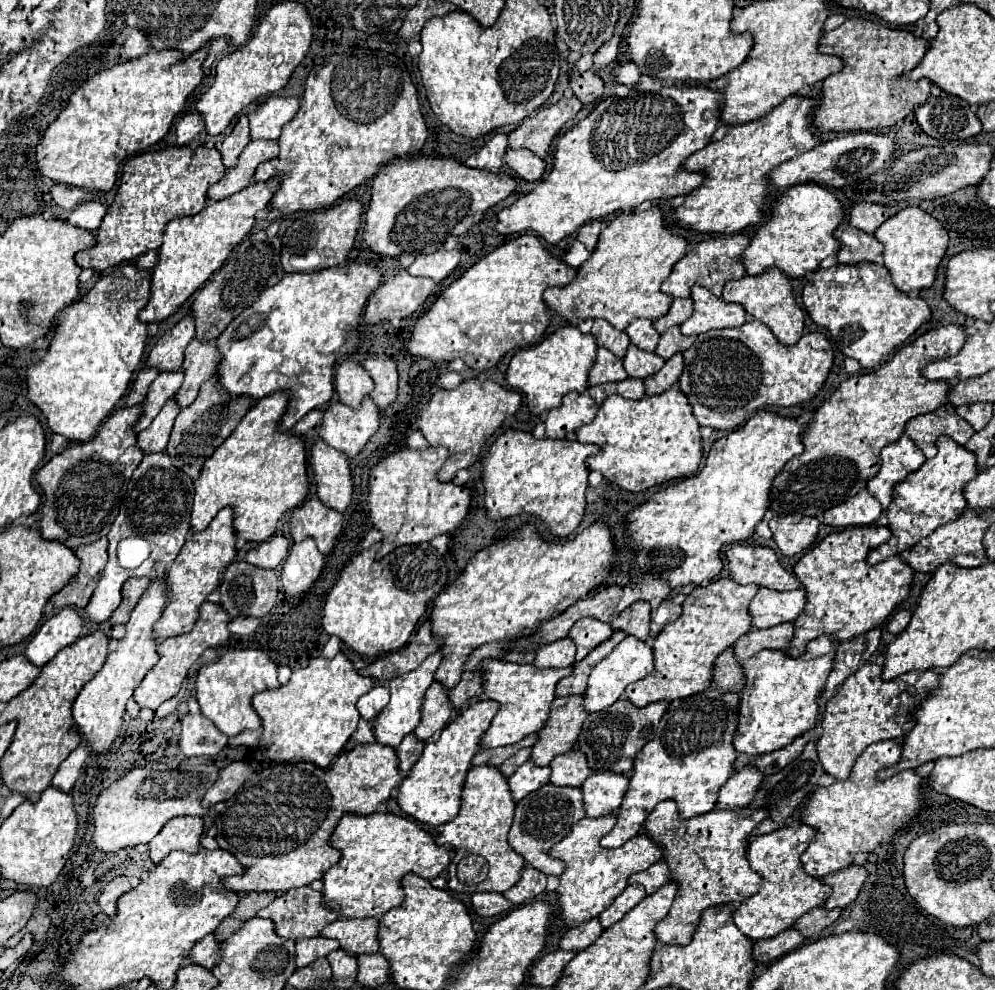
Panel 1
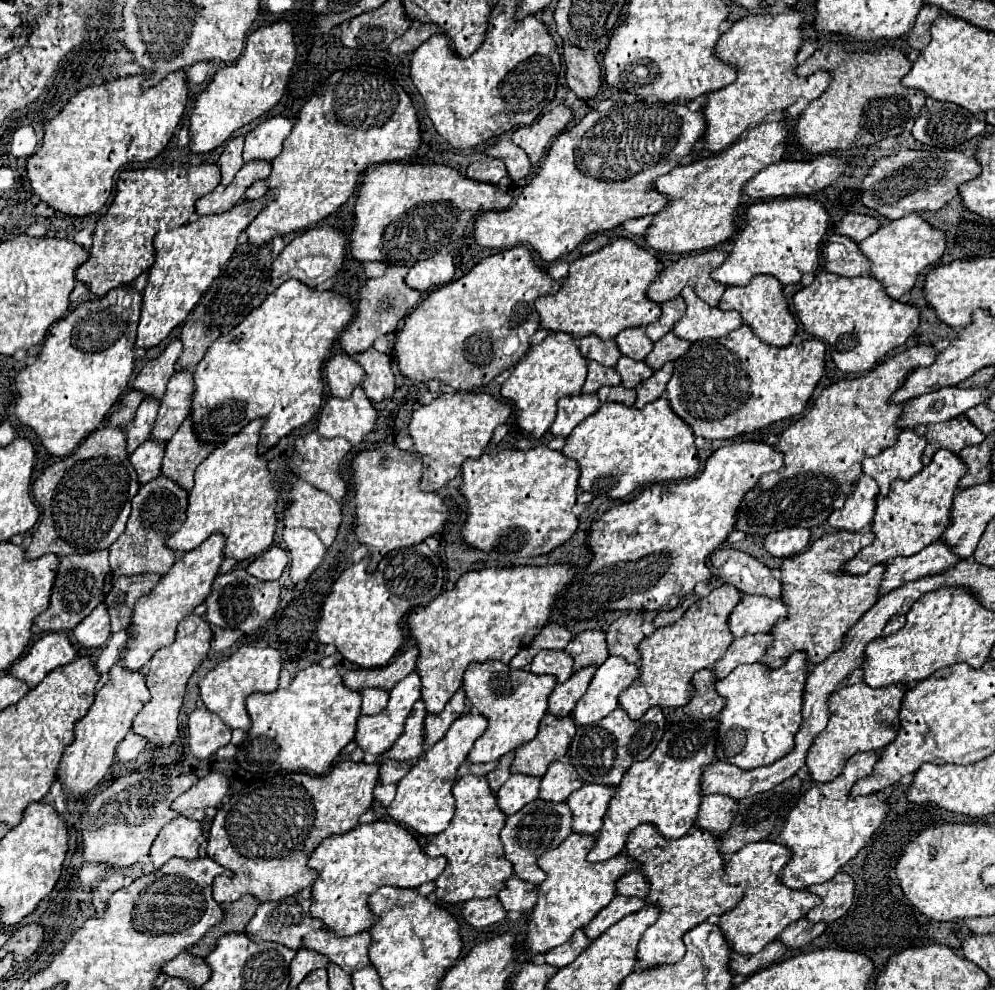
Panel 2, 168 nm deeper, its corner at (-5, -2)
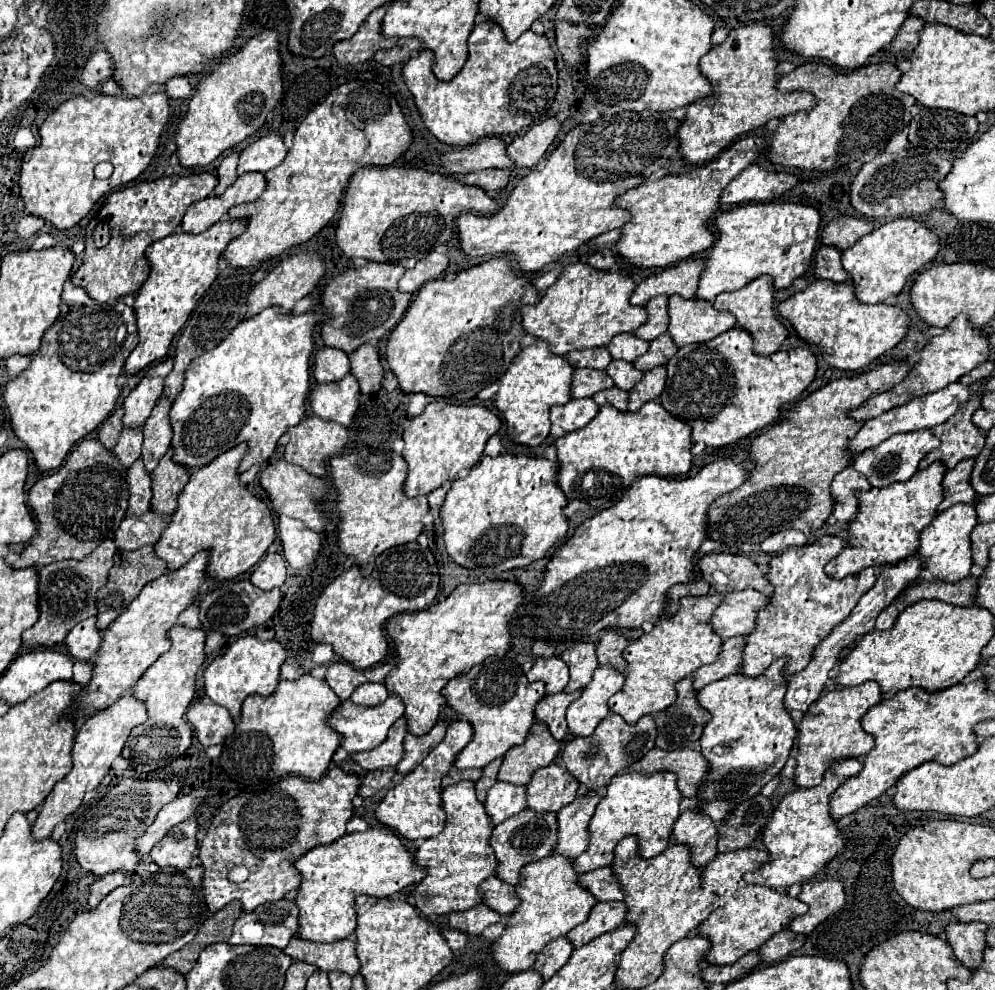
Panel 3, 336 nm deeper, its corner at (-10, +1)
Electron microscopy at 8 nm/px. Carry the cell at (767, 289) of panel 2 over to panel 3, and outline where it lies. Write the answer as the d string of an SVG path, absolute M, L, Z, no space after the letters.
M762 275L762 277L754 279L752 283L748 283L746 287L738 289L738 291L726 291L726 293L718 295L716 301L714 301L714 307L720 309L720 311L734 313L738 327L742 327L742 329L752 333L752 337L756 341L754 351L758 355L776 353L780 349L780 345L788 339L788 329L776 317L776 309L774 309L774 281L768 275Z

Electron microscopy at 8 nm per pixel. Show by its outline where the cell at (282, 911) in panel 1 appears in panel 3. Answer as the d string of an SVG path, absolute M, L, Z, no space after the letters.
M280 899L274 903L266 903L256 907L252 913L244 913L236 923L234 923L234 933L228 939L230 945L270 945L270 947L278 947L284 949L290 939L298 933L300 925L298 925L298 909L296 909L296 901L294 899Z

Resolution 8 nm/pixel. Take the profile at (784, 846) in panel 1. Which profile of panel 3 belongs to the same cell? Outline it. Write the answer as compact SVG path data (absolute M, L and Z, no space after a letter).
M748 847L742 851L716 855L716 859L708 863L706 869L702 871L704 887L712 887L720 895L720 907L716 909L716 913L712 913L698 927L698 935L704 933L712 941L712 949L706 957L708 963L716 963L716 965L736 963L748 951L756 951L760 945L764 945L764 941L768 941L780 929L786 929L794 917L804 915L808 911L808 905L804 905L800 899L790 897L788 893L780 893L770 887L744 881L744 873L756 871L760 865L766 863L768 863L766 849L760 851Z

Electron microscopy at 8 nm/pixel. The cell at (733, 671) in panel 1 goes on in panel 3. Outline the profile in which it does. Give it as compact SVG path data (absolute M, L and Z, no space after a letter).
M684 677L676 683L678 699L666 711L656 713L656 747L672 751L684 749L690 743L696 743L702 735L704 723L708 723L708 713L700 709L696 701L696 689L692 689L692 677Z

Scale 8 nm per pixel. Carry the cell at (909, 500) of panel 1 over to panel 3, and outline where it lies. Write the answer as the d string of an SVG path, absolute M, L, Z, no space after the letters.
M936 461L930 467L912 475L912 479L908 479L906 483L892 483L882 489L872 487L870 491L860 493L860 513L850 523L848 547L842 549L838 557L828 561L826 573L834 579L844 579L866 567L896 563L914 555L920 547L920 533L932 523L932 519L938 515L936 507L940 505L940 501L944 501L942 479L946 471L948 469L944 469L944 465Z

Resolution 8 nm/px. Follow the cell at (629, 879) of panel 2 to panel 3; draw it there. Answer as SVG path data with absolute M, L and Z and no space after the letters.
M600 867L592 873L584 873L580 877L580 883L598 899L598 901L616 901L624 897L624 891L620 885L616 885L616 879L612 877L612 867Z

